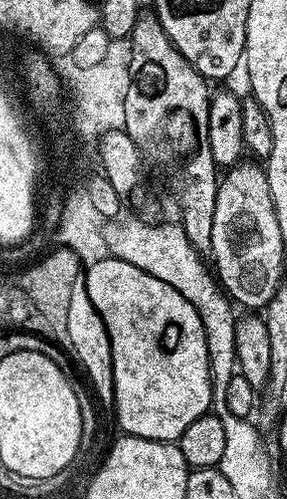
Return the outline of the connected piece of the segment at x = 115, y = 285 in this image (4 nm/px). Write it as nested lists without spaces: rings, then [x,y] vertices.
[[[111,258],[86,268],[84,285],[90,294],[90,302],[98,310],[108,331],[112,347],[112,373],[114,374],[114,409],[116,420],[130,436],[141,436],[147,440],[179,441],[182,430],[194,422],[194,418],[205,415],[212,406],[212,379],[206,350],[206,334],[198,310],[166,282],[130,266],[130,262]]]

